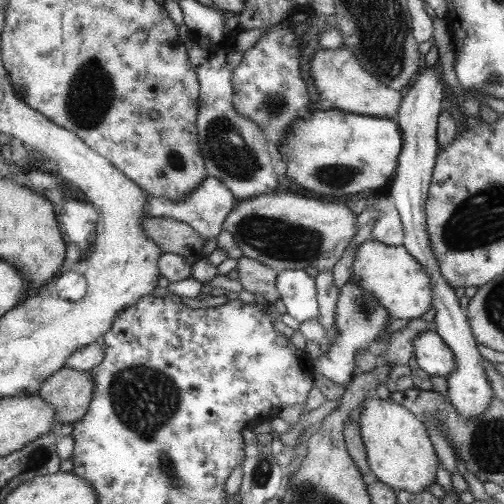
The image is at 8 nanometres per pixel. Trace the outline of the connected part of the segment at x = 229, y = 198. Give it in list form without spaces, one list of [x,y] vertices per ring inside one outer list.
[[[207,176],[203,177],[203,182],[199,184],[197,190],[193,190],[180,200],[171,201],[167,198],[148,196],[146,201],[143,202],[143,211],[145,211],[145,216],[147,217],[159,218],[167,216],[167,218],[173,218],[177,222],[183,222],[193,228],[199,237],[207,240],[215,238],[219,234],[221,224],[223,224],[229,211],[235,208],[236,202],[231,192],[221,184],[219,179]]]

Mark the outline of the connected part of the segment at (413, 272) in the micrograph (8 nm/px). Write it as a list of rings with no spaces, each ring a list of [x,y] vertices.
[[[373,239],[365,240],[355,250],[351,272],[348,280],[369,291],[395,319],[419,319],[433,306],[433,283],[425,267],[419,265],[402,244],[387,246]]]

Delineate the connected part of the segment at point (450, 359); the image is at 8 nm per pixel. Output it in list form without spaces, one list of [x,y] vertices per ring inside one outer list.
[[[434,330],[417,332],[411,347],[418,367],[431,376],[445,378],[454,369],[454,353]]]

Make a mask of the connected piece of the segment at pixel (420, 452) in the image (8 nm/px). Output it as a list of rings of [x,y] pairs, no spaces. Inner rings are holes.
[[[387,399],[365,400],[360,412],[358,426],[369,471],[394,492],[426,490],[435,480],[439,463],[424,424],[405,407]]]

